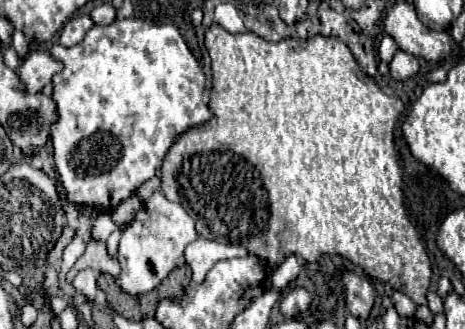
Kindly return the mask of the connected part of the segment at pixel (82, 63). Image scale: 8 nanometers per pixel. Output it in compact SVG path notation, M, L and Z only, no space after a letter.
M133 18L113 20L109 26L93 26L85 34L85 40L77 46L65 48L61 44L55 44L51 48L51 54L65 64L63 72L53 76L53 100L57 102L57 110L59 110L59 122L53 126L53 158L55 158L55 166L57 166L57 176L63 184L63 194L73 204L89 204L89 206L95 204L101 210L109 212L115 204L129 198L137 190L137 186L141 186L145 180L149 180L157 174L157 168L161 166L167 150L177 140L179 134L183 134L185 130L189 130L193 126L205 124L211 118L211 112L209 112L207 104L203 104L203 100L201 100L201 94L203 94L203 88L205 88L205 76L203 76L195 56L189 52L179 28L173 26L173 24L151 26L149 28L149 24L145 24L145 20L133 20Z

